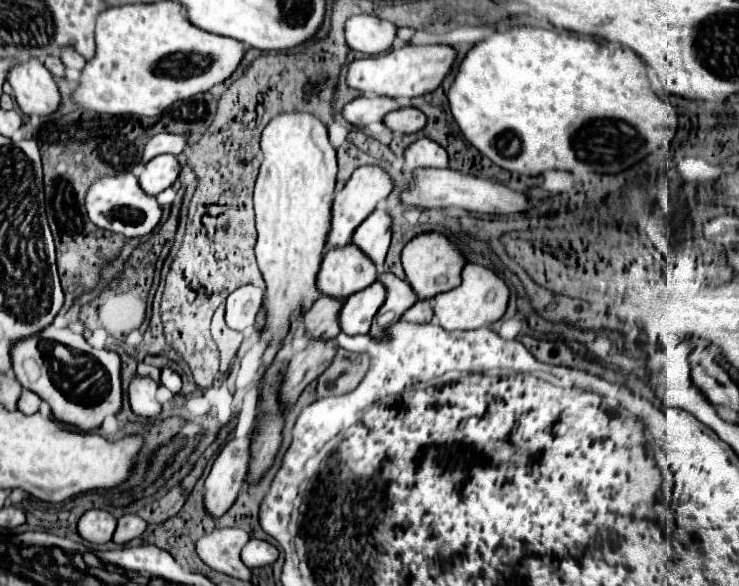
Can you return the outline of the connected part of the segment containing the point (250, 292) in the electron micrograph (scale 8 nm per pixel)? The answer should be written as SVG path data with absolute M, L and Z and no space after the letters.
M241 285L227 297L225 321L231 329L245 331L255 325L255 317L263 303L263 289L257 285Z

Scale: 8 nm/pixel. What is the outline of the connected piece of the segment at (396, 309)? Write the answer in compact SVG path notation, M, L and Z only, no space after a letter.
M385 273L379 279L387 287L387 299L385 299L383 307L379 309L379 315L387 313L387 311L393 311L397 315L397 319L399 319L417 301L417 295L413 293L413 289L411 289L411 285L407 281L401 281L399 277L395 277L391 273Z

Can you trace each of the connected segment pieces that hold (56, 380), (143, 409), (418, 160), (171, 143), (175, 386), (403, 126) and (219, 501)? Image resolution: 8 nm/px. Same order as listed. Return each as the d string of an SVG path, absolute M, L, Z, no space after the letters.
M49 325L37 333L37 337L17 341L17 345L13 345L11 365L17 381L47 401L53 417L61 423L91 431L97 429L107 415L115 415L121 409L119 355L109 349L93 349L81 333L73 333L69 327L57 329Z
M139 375L131 379L127 395L129 395L129 403L135 415L151 417L161 411L161 403L157 401L155 391L157 391L157 383L153 379L139 377Z
M423 137L419 141L415 141L411 147L407 147L405 151L405 169L403 173L413 173L413 169L423 169L423 167L435 167L435 169L445 169L449 167L449 159L447 159L447 151Z
M161 133L149 139L149 143L145 145L145 153L143 153L143 161L147 163L157 155L163 153L171 153L171 155L181 155L183 149L187 147L187 139L189 135L171 135L171 133Z
M163 367L161 369L161 385L165 385L171 393L179 393L181 391L181 377L171 367Z
M403 107L389 113L385 117L385 125L397 133L417 133L427 125L427 117L415 107Z
M251 433L243 439L231 439L213 463L209 477L205 479L205 513L213 519L223 517L237 499L249 465Z

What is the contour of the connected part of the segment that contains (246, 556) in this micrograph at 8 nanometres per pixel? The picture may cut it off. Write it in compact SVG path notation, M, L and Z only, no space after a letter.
M251 539L243 551L241 551L241 559L247 567L265 567L265 565L273 565L279 557L279 549L269 545L267 541L259 541L259 539Z

